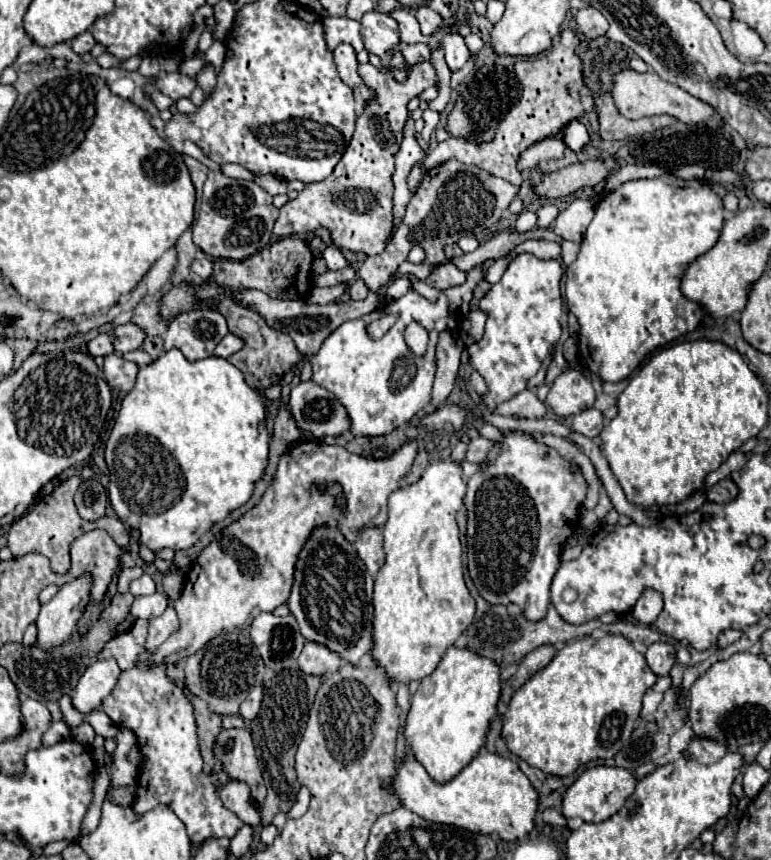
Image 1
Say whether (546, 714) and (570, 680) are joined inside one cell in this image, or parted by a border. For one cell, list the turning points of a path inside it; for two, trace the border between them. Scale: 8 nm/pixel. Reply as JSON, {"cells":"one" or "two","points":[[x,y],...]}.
{"cells":"one","points":[[550,708]]}

